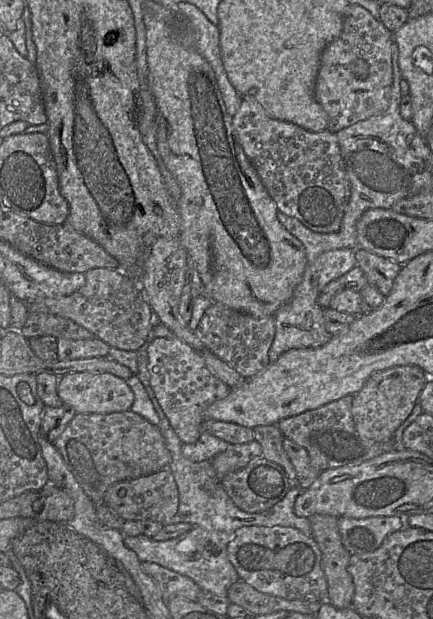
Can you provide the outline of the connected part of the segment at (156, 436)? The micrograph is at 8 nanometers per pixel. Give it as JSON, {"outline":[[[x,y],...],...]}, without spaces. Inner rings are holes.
{"outline":[[[132,410],[108,414],[77,413],[53,441],[68,469],[92,500],[99,520],[107,527],[121,530],[126,522],[105,502],[107,490],[128,479],[167,468],[171,454],[160,429]]]}

